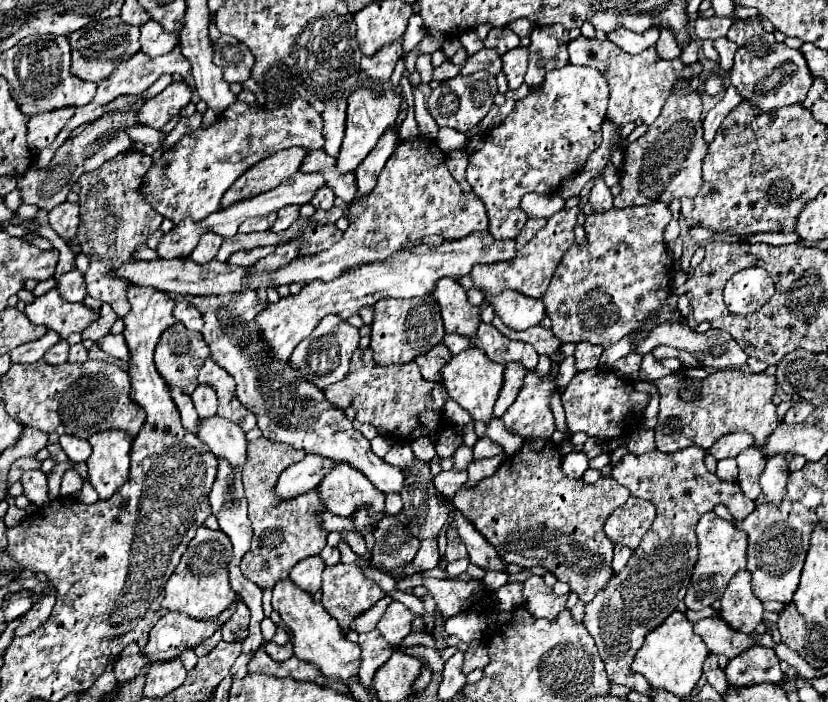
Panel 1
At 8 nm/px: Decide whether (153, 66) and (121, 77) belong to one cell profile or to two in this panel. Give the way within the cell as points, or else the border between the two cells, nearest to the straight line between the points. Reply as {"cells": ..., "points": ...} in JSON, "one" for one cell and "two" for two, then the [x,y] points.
{"cells":"one","points":[[137,69]]}

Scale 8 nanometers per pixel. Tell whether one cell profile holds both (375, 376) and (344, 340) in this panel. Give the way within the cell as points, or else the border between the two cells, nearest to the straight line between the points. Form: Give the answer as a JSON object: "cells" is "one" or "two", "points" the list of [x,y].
{"cells":"two","points":[[323,390],[326,389],[329,385],[337,383],[337,381],[343,380],[347,376],[347,373],[350,369],[351,357],[358,348]]}

